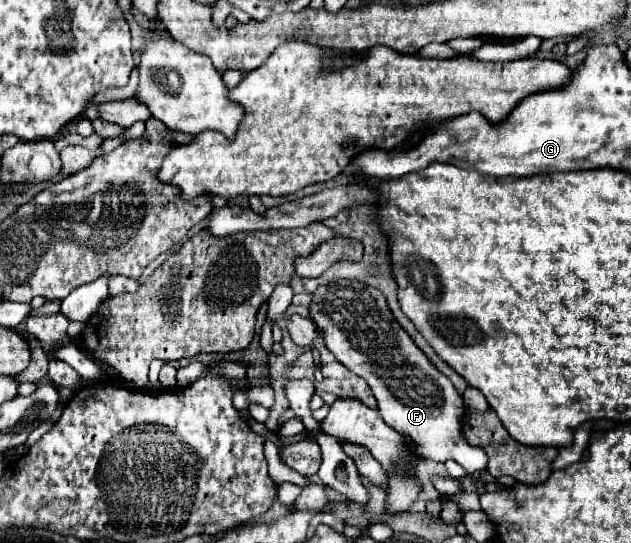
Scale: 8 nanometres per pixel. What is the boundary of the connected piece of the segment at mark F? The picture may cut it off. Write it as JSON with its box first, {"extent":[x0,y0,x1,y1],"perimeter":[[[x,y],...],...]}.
{"extent":[310,279,488,475],"perimeter":[[[340,279],[312,293],[310,315],[318,329],[324,331],[324,341],[336,359],[372,387],[380,417],[404,435],[418,455],[438,463],[454,459],[468,475],[488,467],[484,449],[468,445],[460,437],[460,421],[464,415],[462,395],[394,319],[382,291],[362,281]]]}

